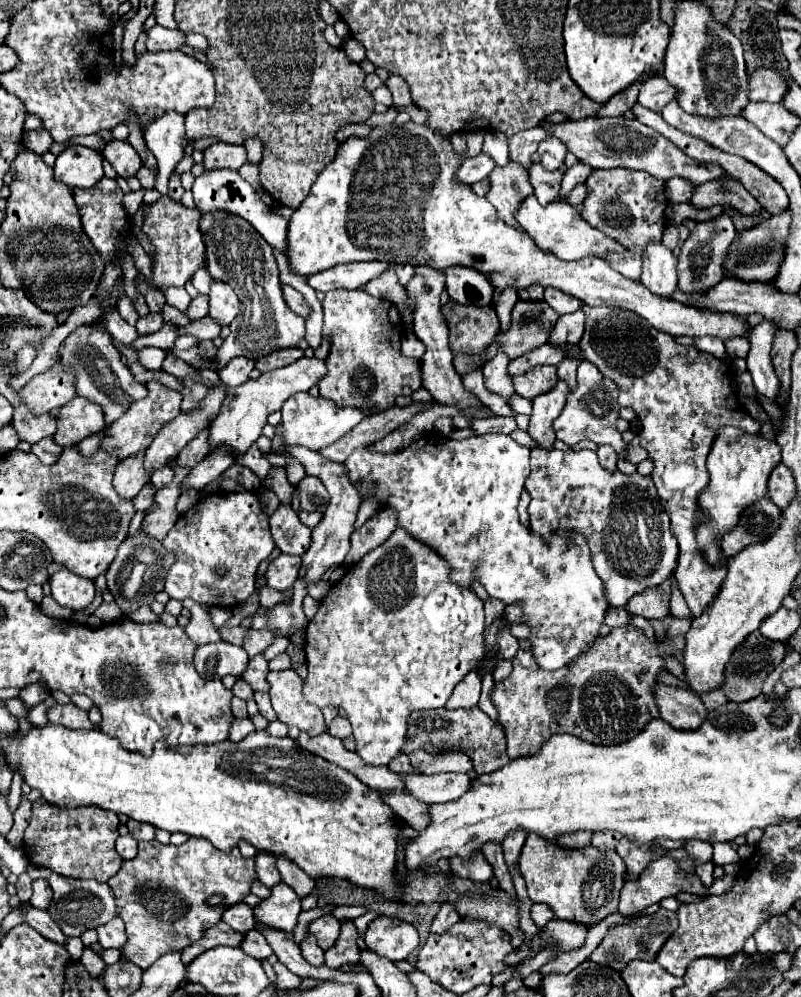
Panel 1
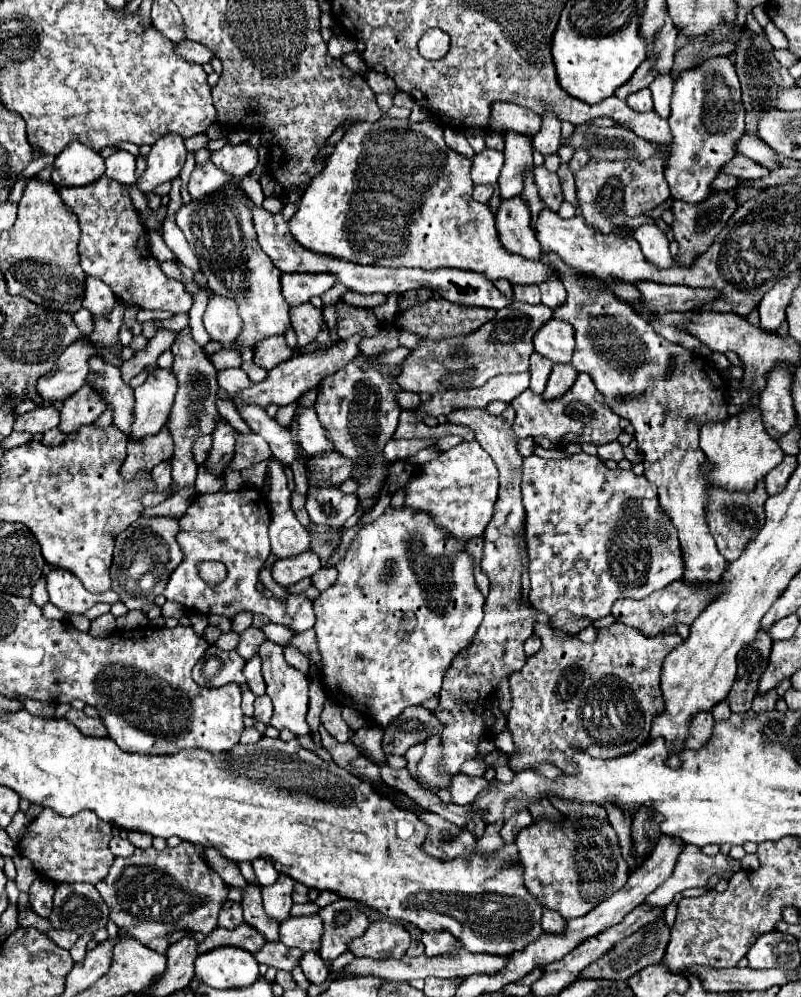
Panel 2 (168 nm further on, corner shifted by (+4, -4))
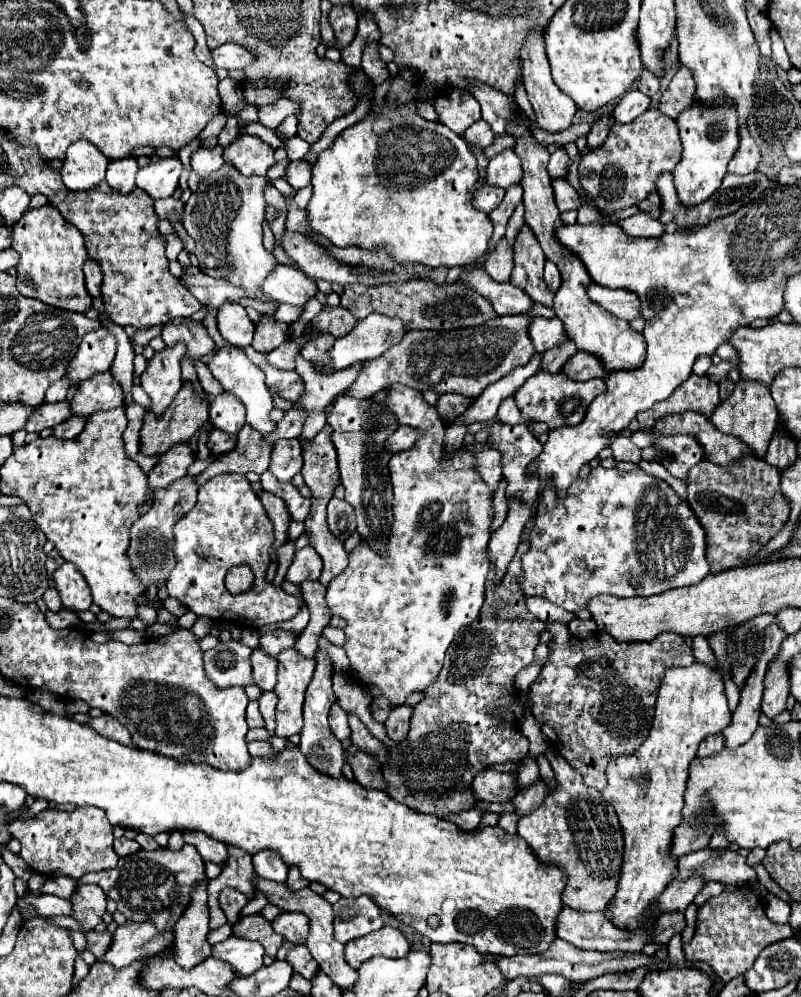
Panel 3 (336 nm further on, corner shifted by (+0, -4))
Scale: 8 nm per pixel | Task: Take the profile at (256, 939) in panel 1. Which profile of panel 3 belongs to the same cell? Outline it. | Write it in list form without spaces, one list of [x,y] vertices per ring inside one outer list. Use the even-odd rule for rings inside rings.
[[[293,946],[289,952],[287,952],[287,962],[293,966],[293,972],[301,974],[303,978],[311,978],[319,966],[317,962],[311,958],[311,952],[307,950],[307,946]]]

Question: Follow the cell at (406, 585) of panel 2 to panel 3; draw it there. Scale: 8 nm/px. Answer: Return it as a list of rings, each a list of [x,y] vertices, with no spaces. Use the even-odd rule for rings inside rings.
[[[391,386],[389,388],[389,396],[385,400],[385,406],[387,410],[391,410],[397,418],[399,424],[411,424],[415,428],[421,428],[425,434],[415,442],[413,448],[409,450],[403,450],[403,452],[397,452],[393,454],[391,462],[389,462],[389,474],[391,474],[391,482],[393,482],[393,494],[395,494],[395,500],[393,500],[393,524],[391,524],[391,534],[389,534],[389,542],[387,542],[387,554],[381,556],[377,550],[373,550],[371,546],[367,546],[365,542],[359,542],[355,546],[355,550],[349,554],[349,566],[339,574],[335,576],[329,586],[327,586],[327,594],[325,594],[325,604],[327,608],[331,610],[333,616],[339,616],[347,622],[345,626],[345,638],[347,642],[343,644],[343,650],[347,652],[347,658],[349,658],[349,668],[351,668],[351,676],[365,688],[377,688],[381,692],[383,698],[387,698],[391,702],[391,706],[403,706],[405,700],[413,694],[413,692],[425,692],[427,686],[431,686],[435,682],[435,678],[439,676],[439,670],[443,666],[443,658],[445,658],[445,652],[449,648],[449,644],[453,642],[455,634],[471,624],[477,616],[479,616],[479,610],[483,606],[483,600],[485,600],[485,576],[489,572],[489,554],[487,554],[487,542],[489,542],[489,524],[493,520],[493,500],[491,496],[487,494],[487,486],[483,486],[483,480],[479,478],[479,474],[475,474],[473,466],[475,466],[475,458],[473,454],[469,452],[457,452],[451,460],[443,462],[441,460],[441,452],[443,452],[443,434],[445,434],[445,422],[439,418],[437,410],[433,406],[429,406],[421,392],[417,390],[411,390],[407,386]]]

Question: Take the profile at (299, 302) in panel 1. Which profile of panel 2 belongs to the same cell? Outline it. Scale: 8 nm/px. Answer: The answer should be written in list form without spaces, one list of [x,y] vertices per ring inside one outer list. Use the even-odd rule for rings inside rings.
[[[299,304],[291,308],[291,324],[297,334],[297,350],[313,344],[317,340],[317,334],[323,328],[323,316],[321,310],[313,304]]]

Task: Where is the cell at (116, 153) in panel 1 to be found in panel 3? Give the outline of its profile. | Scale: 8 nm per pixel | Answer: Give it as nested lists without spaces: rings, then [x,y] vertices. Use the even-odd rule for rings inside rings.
[[[119,158],[119,160],[111,160],[109,168],[107,168],[107,184],[113,190],[119,190],[123,194],[135,190],[135,174],[137,174],[139,166],[135,158]]]

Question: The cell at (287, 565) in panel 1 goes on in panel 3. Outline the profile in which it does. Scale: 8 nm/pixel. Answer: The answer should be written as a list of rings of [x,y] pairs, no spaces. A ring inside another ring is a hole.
[[[305,546],[295,552],[295,558],[287,570],[285,580],[293,584],[301,584],[305,580],[317,580],[321,574],[321,568],[323,568],[323,562],[319,554],[311,546]]]

